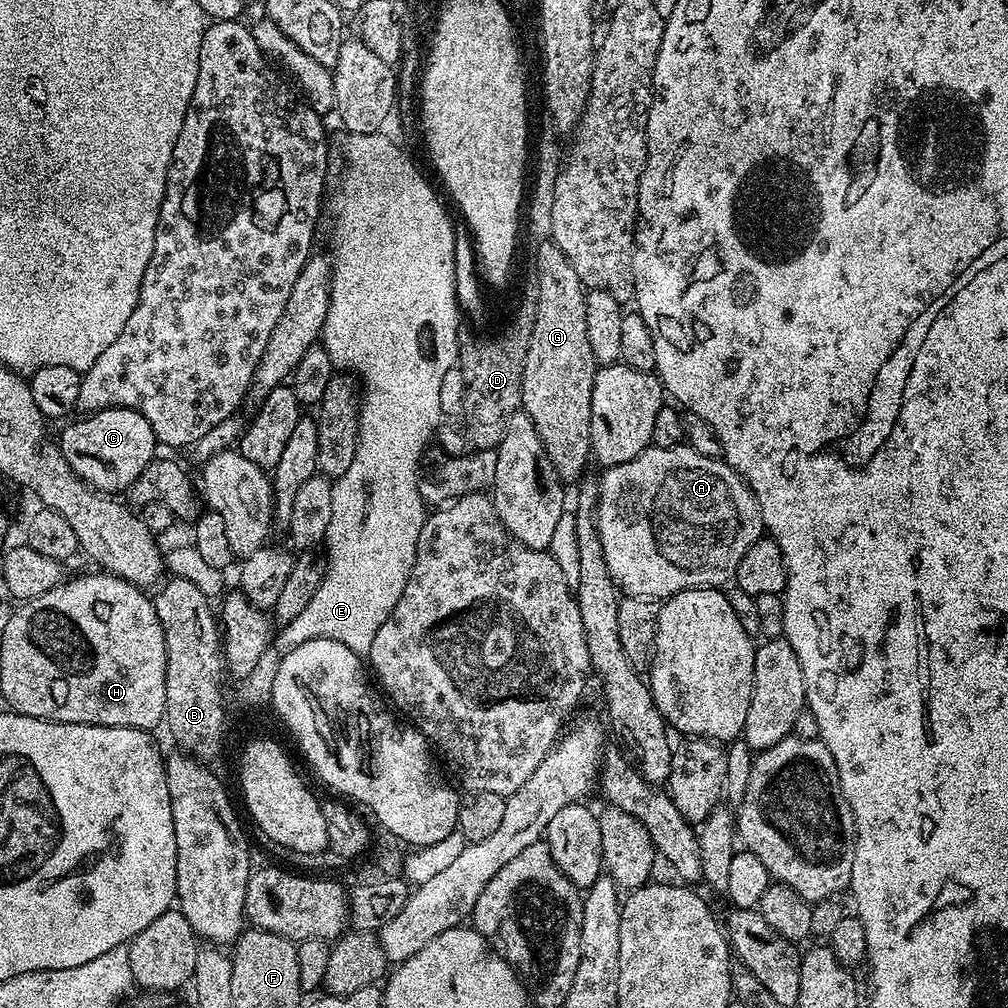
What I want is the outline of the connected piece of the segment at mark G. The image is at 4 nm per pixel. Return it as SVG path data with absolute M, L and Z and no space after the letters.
M551 239L544 241L536 248L536 295L537 321L534 322L533 334L530 335L529 348L525 352L524 369L521 371L522 411L532 420L537 431L540 444L547 454L557 476L561 481L579 481L584 467L590 464L592 439L590 438L590 402L594 390L594 378L598 365L590 350L590 342L586 339L586 302L584 283L578 278L574 266L562 254L557 244Z

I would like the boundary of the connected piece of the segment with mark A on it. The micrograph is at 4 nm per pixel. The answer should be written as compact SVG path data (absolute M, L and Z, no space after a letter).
M687 443L679 444L676 448L649 446L630 462L622 462L621 464L605 467L603 472L604 477L599 477L598 480L595 514L596 530L601 542L602 554L606 560L606 570L610 570L612 583L616 585L621 593L630 596L643 596L645 600L653 602L663 602L669 596L677 596L678 593L685 592L688 588L719 589L721 586L727 585L735 577L738 570L738 562L742 560L742 554L746 554L746 550L750 546L754 546L754 542L761 539L764 532L760 508L756 504L756 497L752 495L748 485L736 475L735 470L723 459L706 458L689 448Z

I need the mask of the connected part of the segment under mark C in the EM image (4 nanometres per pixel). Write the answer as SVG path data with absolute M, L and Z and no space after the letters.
M103 408L101 412L88 414L80 419L84 420L76 420L60 432L58 447L66 462L73 468L74 474L87 481L97 491L105 494L127 493L134 478L138 478L138 474L142 474L142 470L146 470L146 466L151 464L157 455L158 441L152 424L132 408Z

